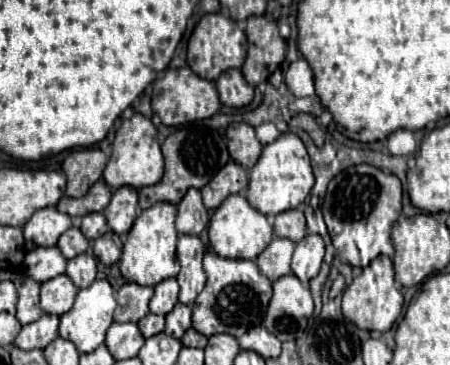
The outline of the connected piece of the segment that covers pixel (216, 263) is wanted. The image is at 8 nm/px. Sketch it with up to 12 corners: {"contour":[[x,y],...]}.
{"contour":[[207,251],[195,331],[241,337],[263,323],[271,281],[255,261]]}

